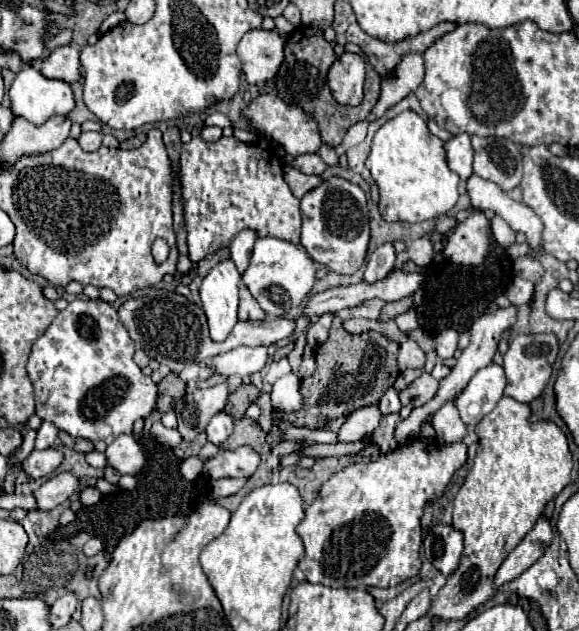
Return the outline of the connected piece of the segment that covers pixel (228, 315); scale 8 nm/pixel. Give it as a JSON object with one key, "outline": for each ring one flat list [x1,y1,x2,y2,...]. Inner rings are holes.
{"outline":[[230,258,210,268,202,280,200,300,208,316,210,336,216,342,226,340,238,322,238,288,240,272]]}

